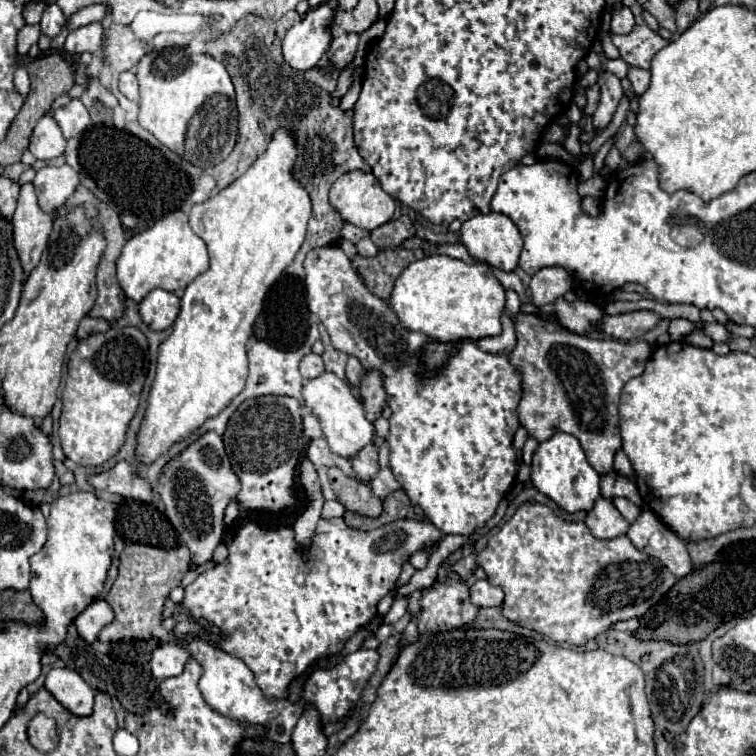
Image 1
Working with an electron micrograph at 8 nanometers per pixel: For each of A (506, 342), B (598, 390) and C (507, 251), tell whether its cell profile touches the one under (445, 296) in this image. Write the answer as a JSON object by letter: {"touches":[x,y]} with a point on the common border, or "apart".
{"A":{"touches":[494,335]},"B":{"touches":[505,301]},"C":{"touches":[485,262]}}

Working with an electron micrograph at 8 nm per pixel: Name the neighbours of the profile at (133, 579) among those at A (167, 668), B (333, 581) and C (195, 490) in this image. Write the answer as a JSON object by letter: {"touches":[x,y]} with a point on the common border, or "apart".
{"A":{"touches":[168,642]},"B":{"touches":[176,634]},"C":{"touches":[189,552]}}

